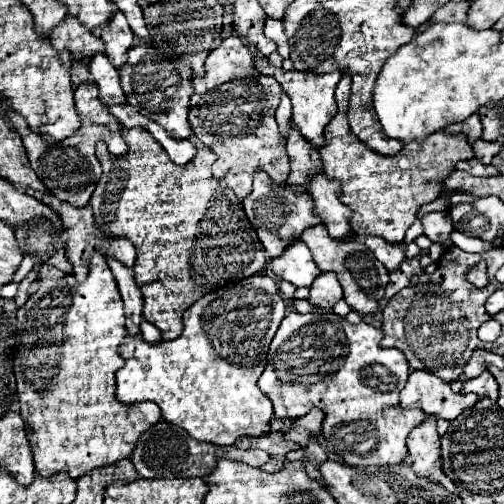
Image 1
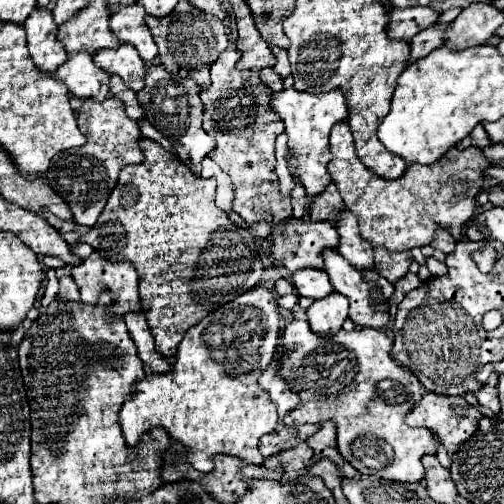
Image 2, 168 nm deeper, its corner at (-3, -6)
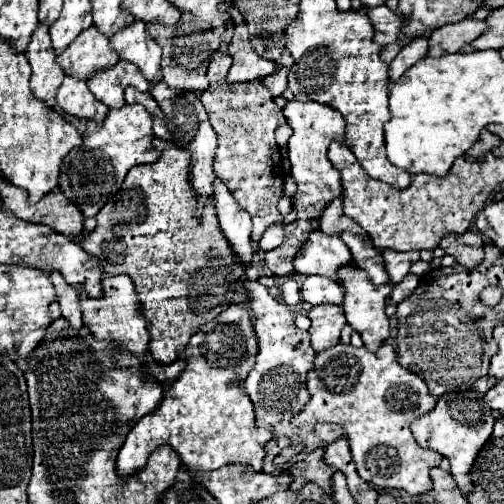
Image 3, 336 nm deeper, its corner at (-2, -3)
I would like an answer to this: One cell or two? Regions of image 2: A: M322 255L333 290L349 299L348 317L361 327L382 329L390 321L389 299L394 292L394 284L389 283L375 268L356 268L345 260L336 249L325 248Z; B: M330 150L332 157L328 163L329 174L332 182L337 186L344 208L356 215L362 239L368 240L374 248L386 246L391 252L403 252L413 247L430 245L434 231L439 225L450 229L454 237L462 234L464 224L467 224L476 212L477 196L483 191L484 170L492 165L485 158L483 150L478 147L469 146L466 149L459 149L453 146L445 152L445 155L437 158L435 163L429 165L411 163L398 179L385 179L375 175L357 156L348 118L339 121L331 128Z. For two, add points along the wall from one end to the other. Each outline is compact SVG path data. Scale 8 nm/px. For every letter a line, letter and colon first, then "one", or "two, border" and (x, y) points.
A: one
B: one

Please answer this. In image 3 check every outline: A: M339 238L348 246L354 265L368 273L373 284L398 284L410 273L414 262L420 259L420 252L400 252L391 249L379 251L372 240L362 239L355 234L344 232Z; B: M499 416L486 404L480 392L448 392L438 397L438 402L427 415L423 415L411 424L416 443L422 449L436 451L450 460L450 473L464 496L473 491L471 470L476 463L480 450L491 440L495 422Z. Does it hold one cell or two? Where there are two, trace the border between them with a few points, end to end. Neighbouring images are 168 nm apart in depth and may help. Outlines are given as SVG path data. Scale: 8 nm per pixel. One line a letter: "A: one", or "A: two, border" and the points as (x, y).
A: two, border (381, 251), (380, 256), (383, 259), (385, 270), (393, 283)
B: one

